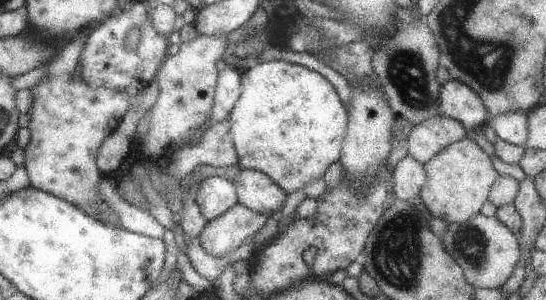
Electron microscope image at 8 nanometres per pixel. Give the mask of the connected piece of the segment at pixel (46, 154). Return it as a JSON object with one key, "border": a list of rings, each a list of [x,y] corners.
{"border":[[[94,25],[57,48],[55,59],[47,66],[49,79],[31,88],[33,103],[26,112],[30,115],[27,128],[30,139],[23,150],[23,169],[28,185],[53,194],[84,211],[89,217],[113,227],[118,225],[117,214],[96,192],[98,175],[94,157],[104,137],[114,130],[127,109],[126,95],[120,90],[86,86],[75,72],[81,46]]]}

